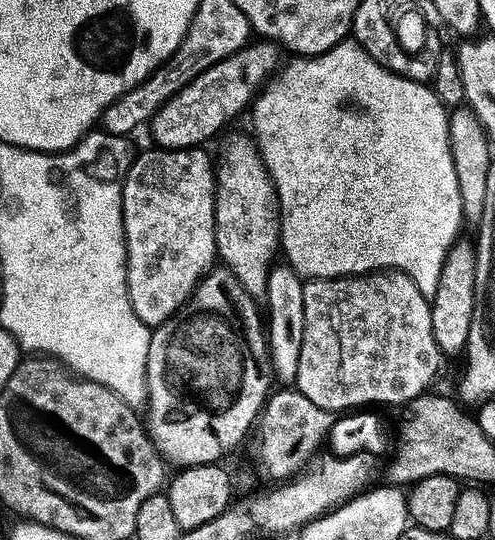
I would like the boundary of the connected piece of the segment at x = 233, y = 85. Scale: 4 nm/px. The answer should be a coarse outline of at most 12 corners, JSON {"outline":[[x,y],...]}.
{"outline":[[261,40],[154,115],[158,149],[202,147],[253,104],[283,55]]}

